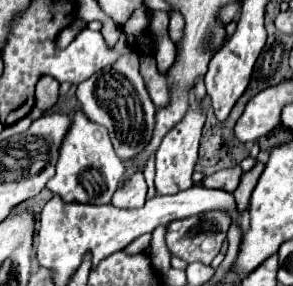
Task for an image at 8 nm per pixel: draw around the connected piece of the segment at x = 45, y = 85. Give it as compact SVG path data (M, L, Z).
M41 76L35 87L35 106L45 112L57 102L59 94L59 82L51 76Z

